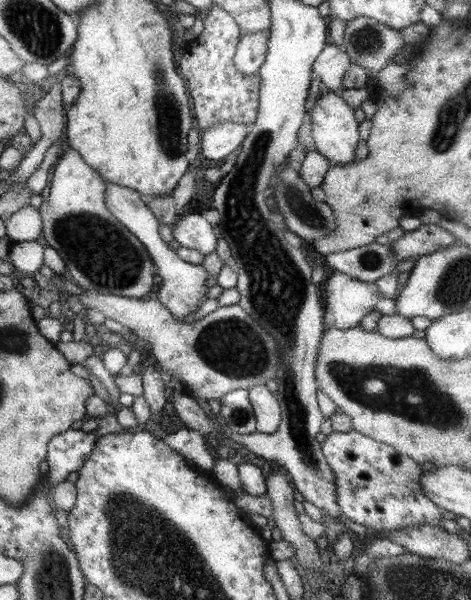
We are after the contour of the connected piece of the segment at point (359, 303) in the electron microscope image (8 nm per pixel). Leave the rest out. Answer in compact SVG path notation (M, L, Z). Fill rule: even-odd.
M333 272L325 282L324 300L332 313L334 329L355 328L370 312L395 315L395 300L379 294L373 283L361 282L338 272Z

